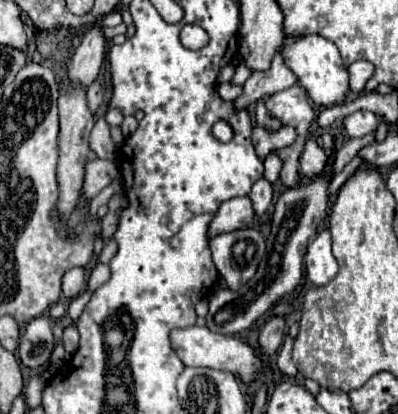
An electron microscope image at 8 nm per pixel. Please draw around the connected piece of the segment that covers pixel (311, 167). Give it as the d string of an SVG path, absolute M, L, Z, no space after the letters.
M308 138L306 140L306 148L304 148L304 154L300 158L300 170L304 176L320 176L326 168L326 162L328 162L328 156L326 152L318 146L316 138Z

